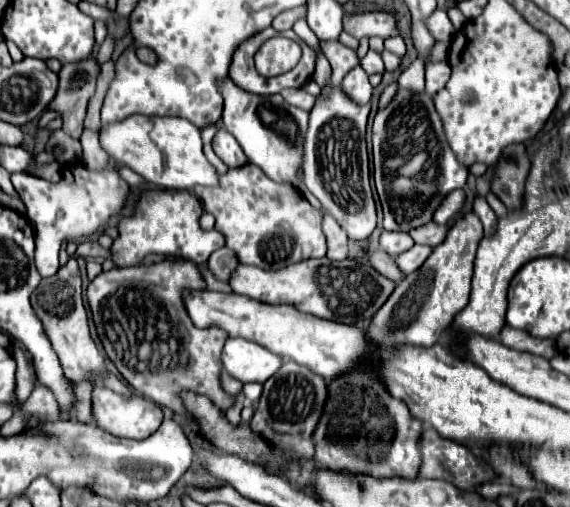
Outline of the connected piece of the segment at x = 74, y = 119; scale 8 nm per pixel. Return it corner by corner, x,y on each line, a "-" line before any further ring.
90,57
80,63
68,63
58,73
60,87
54,101
50,103
50,109
62,113
62,131
72,139
80,139
82,135
82,121
86,115
88,99
94,95
98,71
98,65

